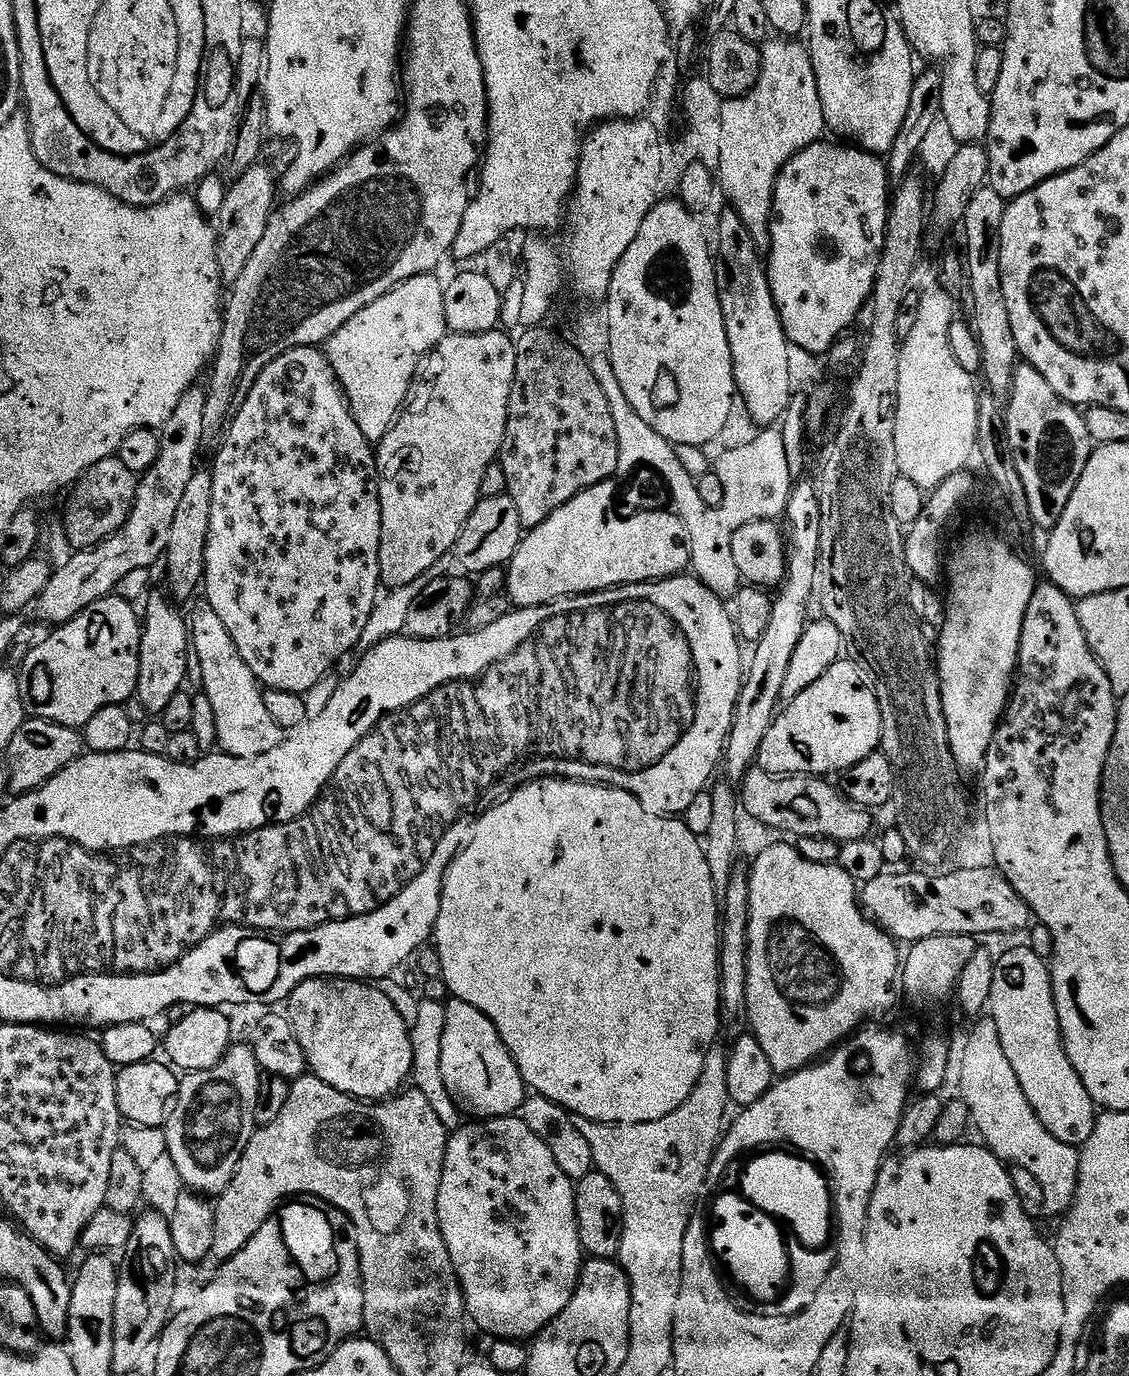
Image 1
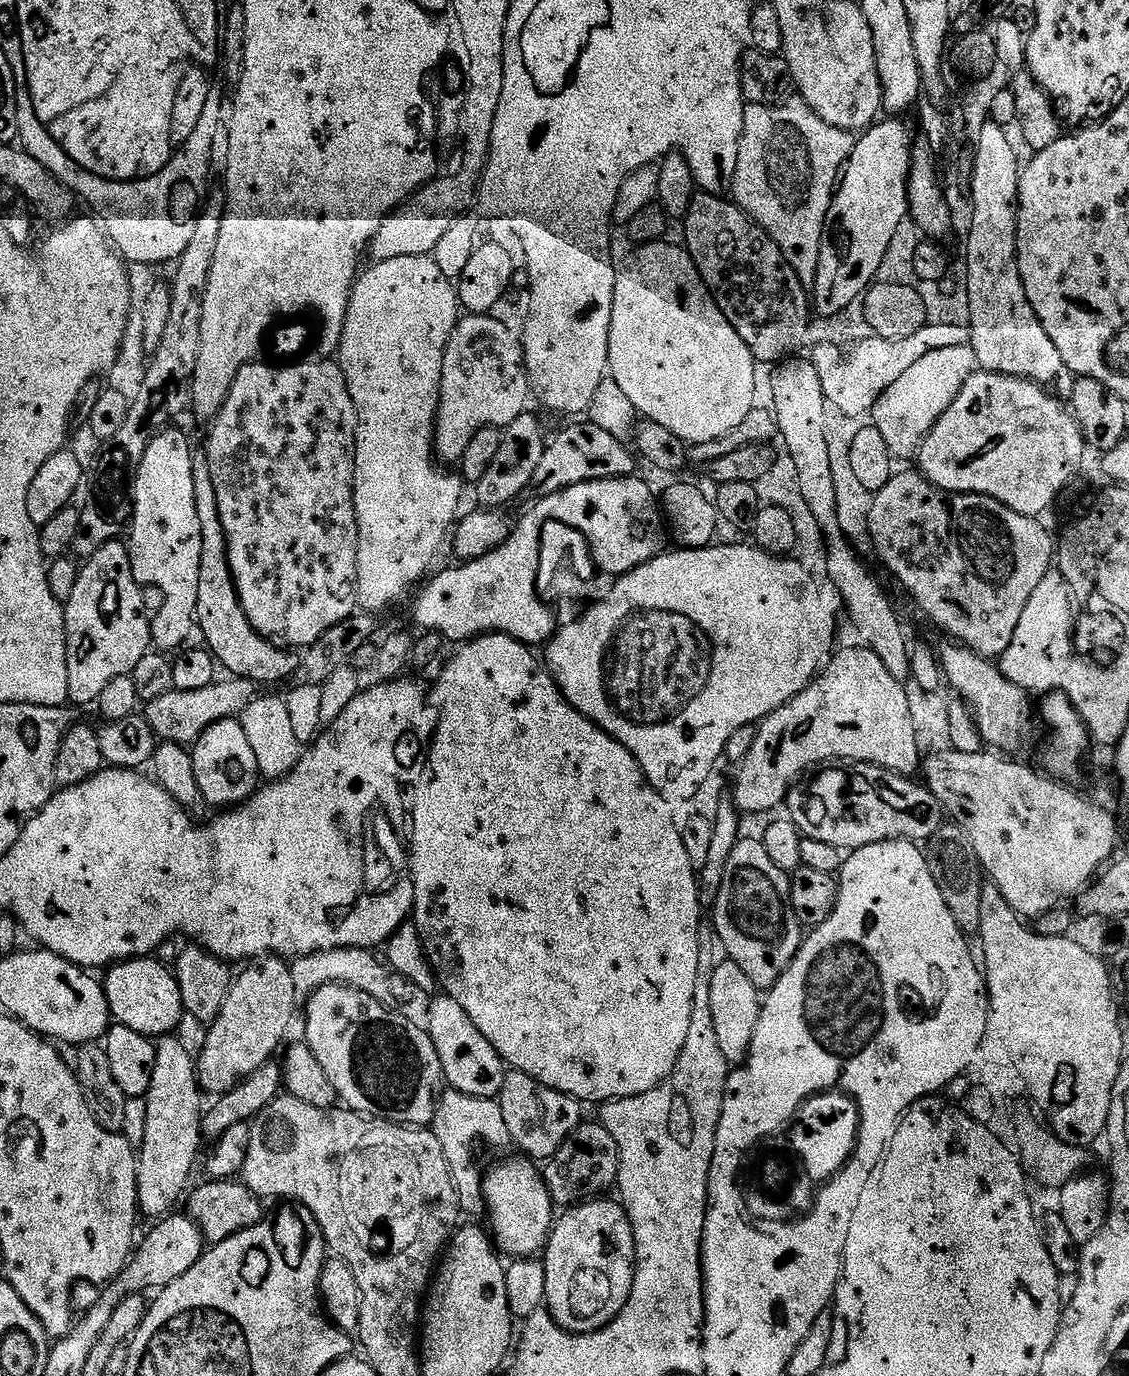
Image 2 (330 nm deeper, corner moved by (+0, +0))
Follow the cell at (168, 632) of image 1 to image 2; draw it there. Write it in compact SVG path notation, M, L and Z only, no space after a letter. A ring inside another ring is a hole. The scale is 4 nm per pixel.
M169 430L157 431L156 435L152 437L150 446L146 448L146 454L140 463L140 468L136 472L136 478L130 485L130 491L132 493L132 518L130 521L130 529L132 528L132 533L130 533L129 536L127 533L126 543L136 581L142 586L153 584L154 587L160 588L161 594L164 595L164 601L161 602L160 609L157 610L156 616L154 612L154 615L151 617L152 643L159 651L165 654L172 654L177 650L183 649L185 645L189 643L189 641L187 642L188 635L194 632L194 629L197 627L196 607L198 606L198 566L202 562L202 522L198 522L198 506L194 506L194 466L192 465L194 449L188 445L188 440L182 433L168 431Z

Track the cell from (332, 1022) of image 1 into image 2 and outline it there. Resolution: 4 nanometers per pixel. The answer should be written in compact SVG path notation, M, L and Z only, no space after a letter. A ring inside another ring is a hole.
M327 984L326 986L322 986L315 994L307 997L306 1004L308 1004L308 1017L304 1020L303 1039L310 1046L310 1050L314 1050L314 1058L318 1058L318 1063L322 1065L322 1070L326 1070L326 1078L330 1078L330 1086L334 1086L337 1097L339 1097L351 1111L359 1112L369 1118L375 1118L377 1120L389 1120L391 1124L428 1126L435 1121L436 1111L440 1105L440 1096L446 1090L446 1081L444 1071L442 1070L442 1062L438 1058L438 1050L434 1046L431 1036L428 1035L425 1029L414 1026L414 1022L402 1018L400 1012L393 1010L389 1005L378 1002L378 998L374 998L362 990L351 988L345 984Z

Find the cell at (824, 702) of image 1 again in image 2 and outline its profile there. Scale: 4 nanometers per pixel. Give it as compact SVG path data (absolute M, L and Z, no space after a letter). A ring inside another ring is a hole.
M867 646L859 647L860 648L844 648L836 657L833 655L831 659L827 661L826 667L823 671L817 675L816 679L813 680L811 684L806 686L806 690L799 692L793 700L786 702L778 710L774 710L769 716L767 716L767 718L760 721L756 728L754 746L750 746L750 754L746 754L746 758L741 760L738 765L738 771L740 771L740 773L736 776L736 797L734 797L734 803L741 813L772 812L779 806L779 804L781 807L781 805L787 801L788 792L791 790L793 784L800 780L801 777L809 771L810 766L819 765L821 762L855 762L858 764L873 764L879 768L885 768L891 772L896 772L899 776L907 777L911 777L913 774L921 771L922 751L914 738L914 719L910 716L908 689L903 683L901 683L901 681L894 678L894 674L890 674L890 670L886 670L886 666L882 666L882 658L878 658L878 654L874 654L871 648Z

